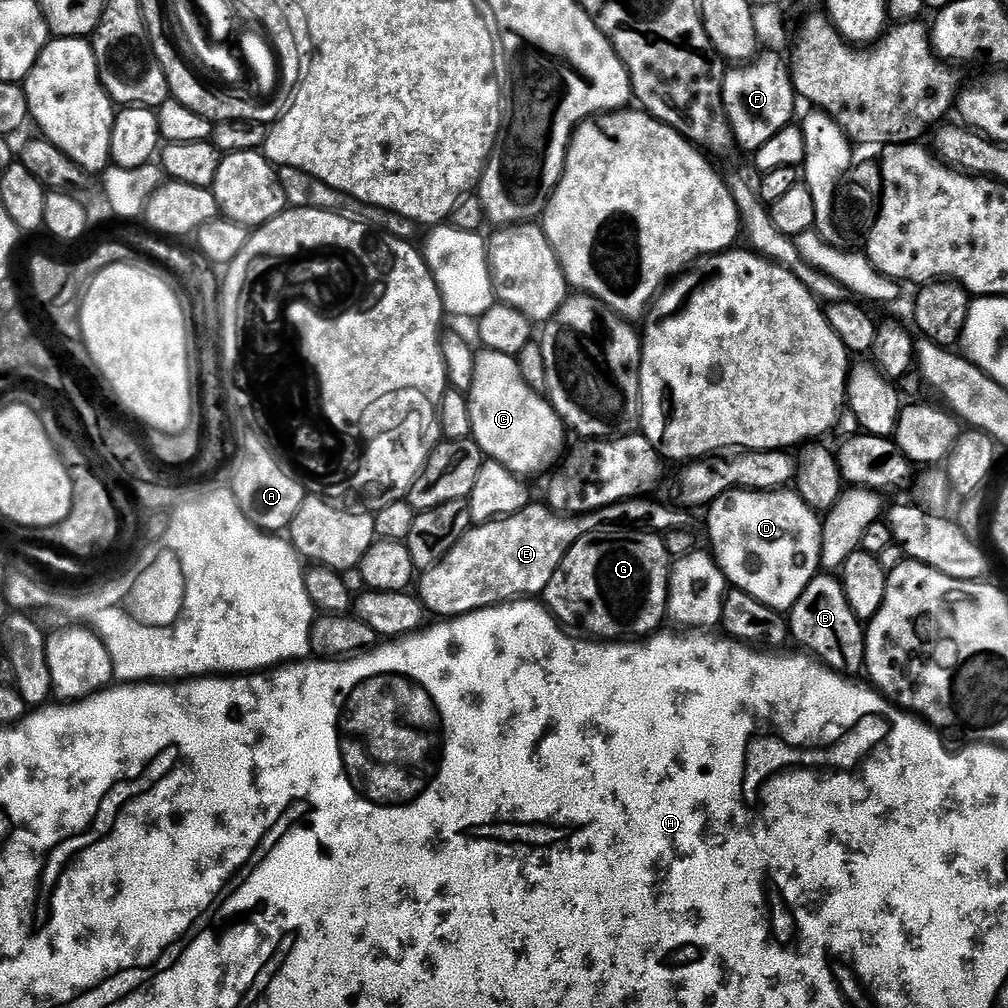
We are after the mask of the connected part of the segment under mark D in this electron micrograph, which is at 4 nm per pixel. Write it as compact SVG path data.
M734 488L731 492L722 494L716 500L707 505L708 508L708 540L712 543L711 555L715 556L716 564L724 571L724 577L728 579L733 588L741 588L750 598L758 598L766 606L770 606L776 612L787 613L802 598L802 590L810 586L810 582L821 571L820 551L822 550L822 530L824 525L821 517L813 508L803 500L794 490L777 490L774 492L749 492L746 488Z

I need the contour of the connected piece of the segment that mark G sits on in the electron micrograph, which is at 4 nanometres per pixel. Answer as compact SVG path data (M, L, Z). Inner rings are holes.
M601 530L590 536L583 536L562 558L554 578L542 594L543 603L561 625L577 624L585 628L592 638L603 638L616 642L621 638L647 638L661 627L668 616L668 574L670 557L664 545L663 535L655 532L628 532Z

